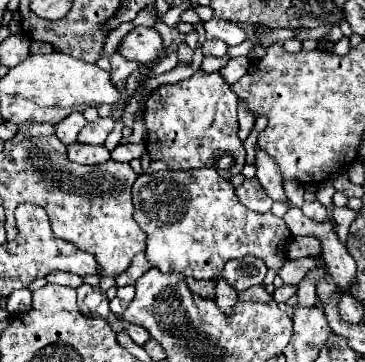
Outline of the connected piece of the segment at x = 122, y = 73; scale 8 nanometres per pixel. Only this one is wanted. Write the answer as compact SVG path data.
M114 51L114 53L110 55L110 63L112 63L110 73L112 73L112 81L114 81L114 83L120 83L122 79L128 79L128 77L140 67L140 65L136 65L136 63L128 61L128 59L122 59L120 51Z

